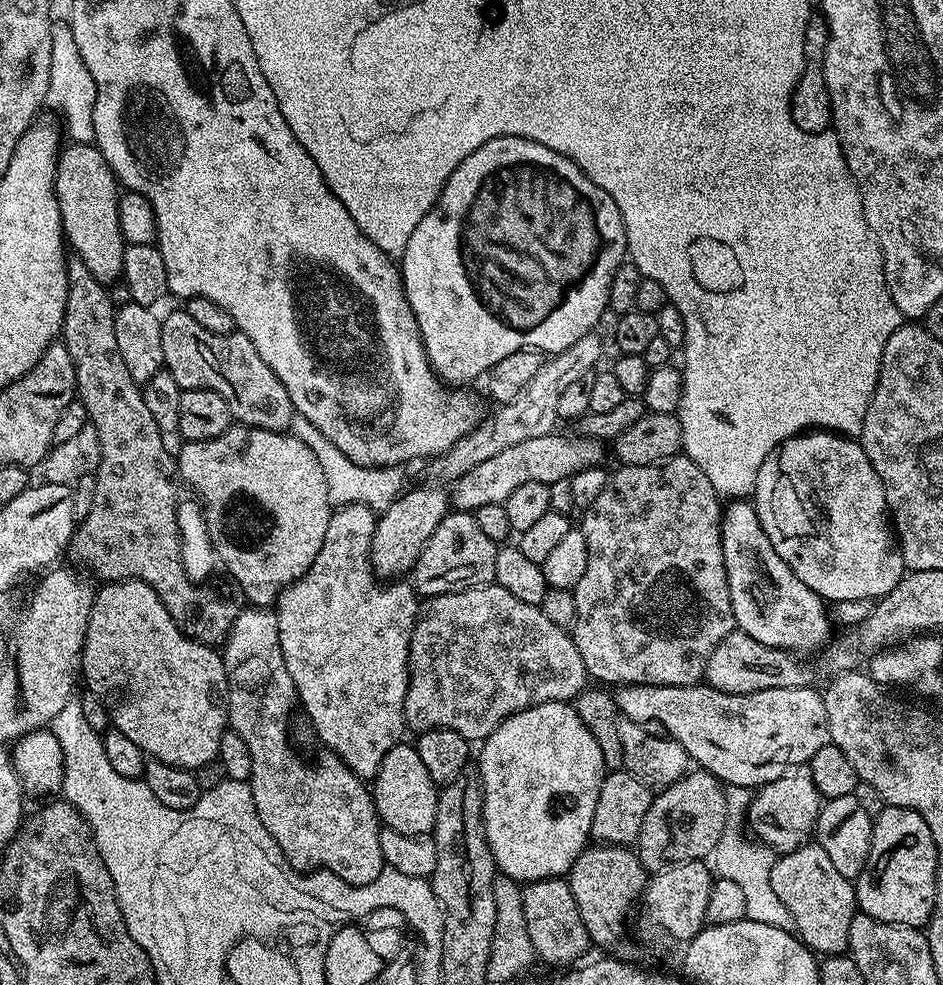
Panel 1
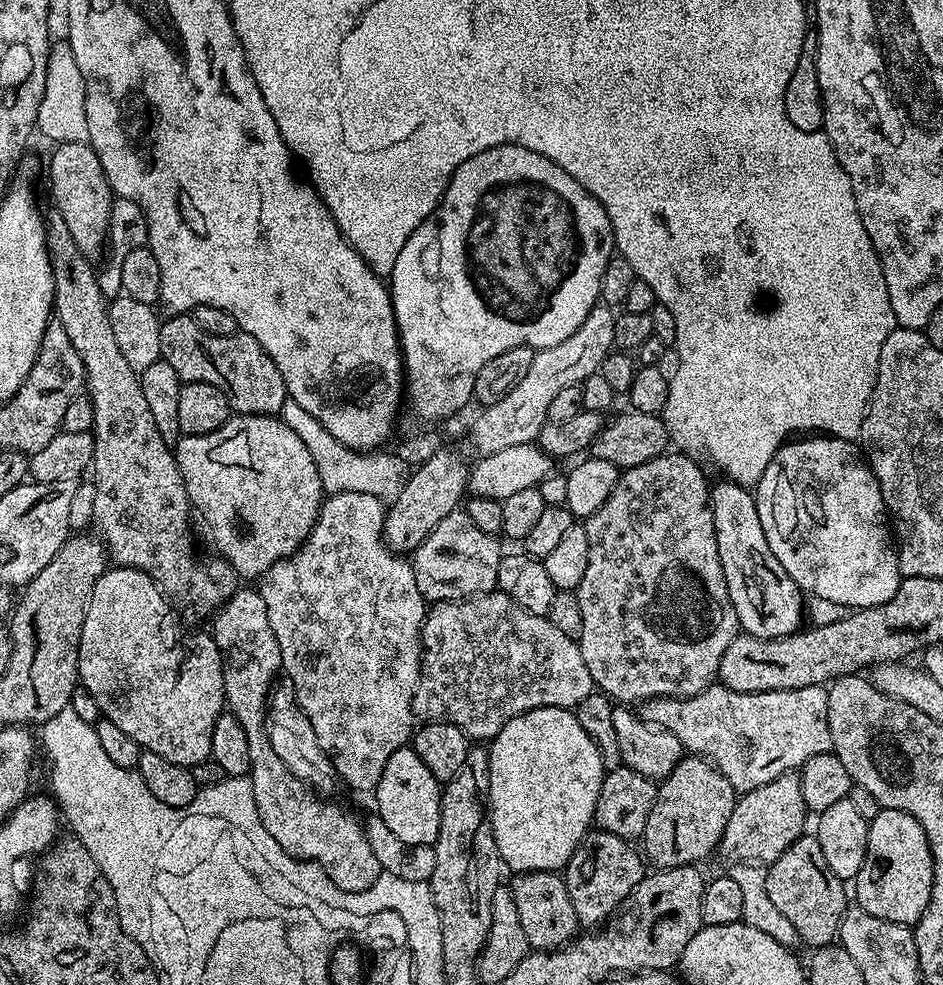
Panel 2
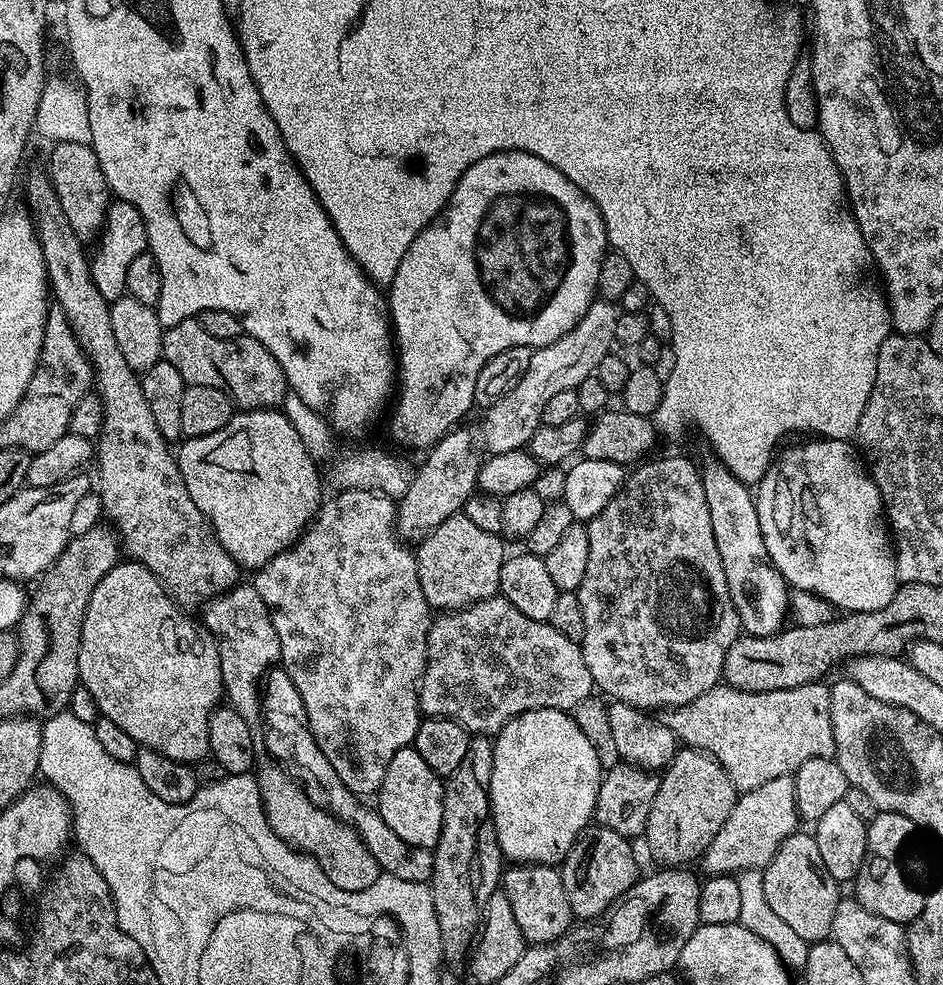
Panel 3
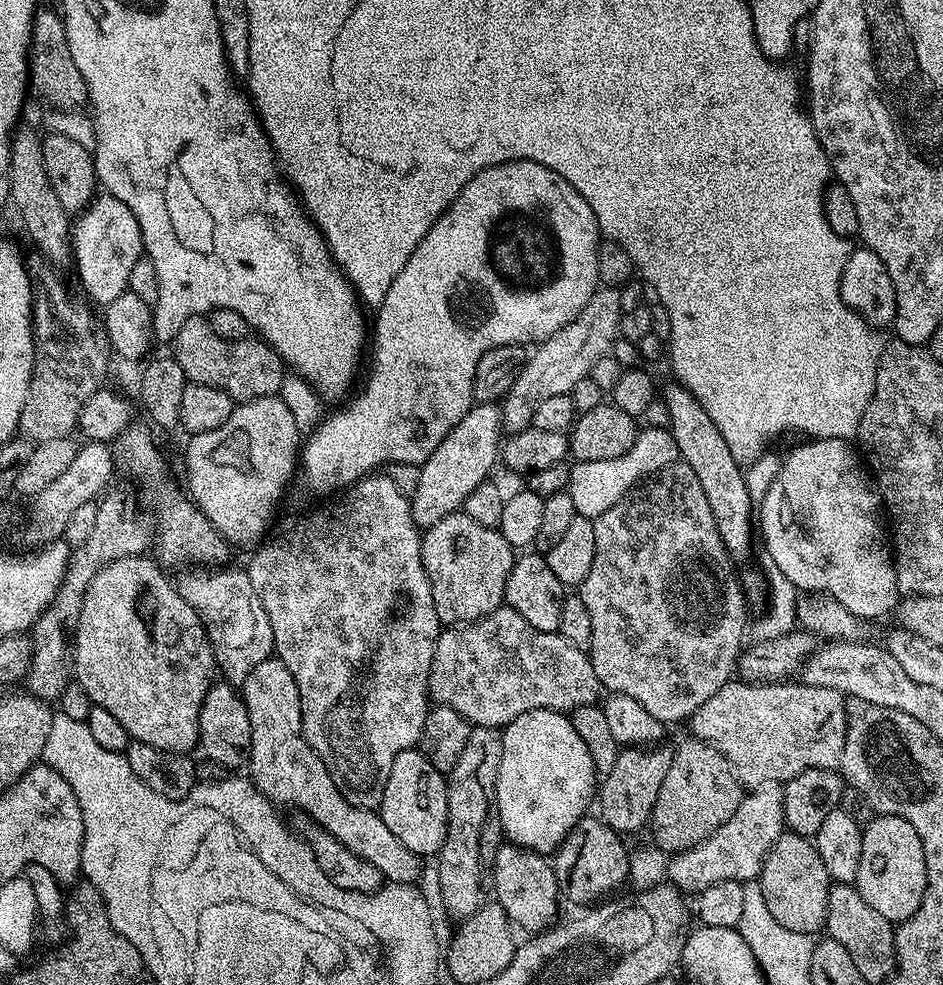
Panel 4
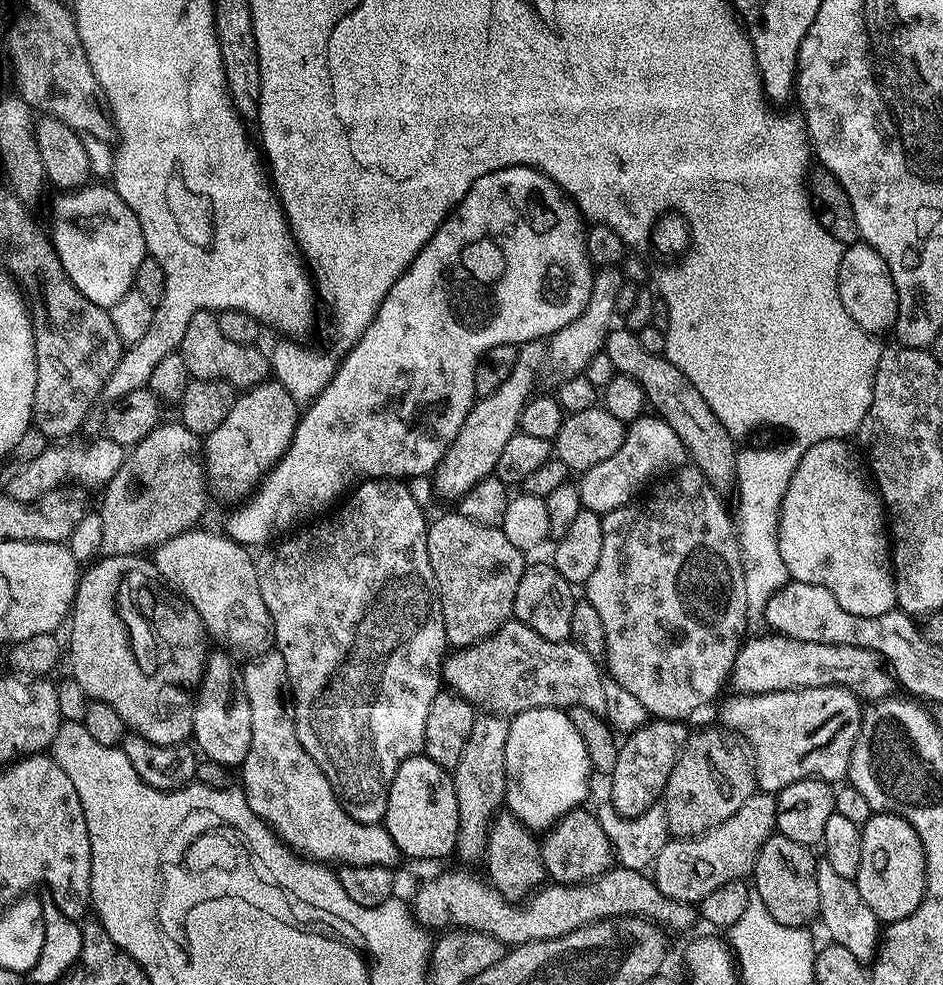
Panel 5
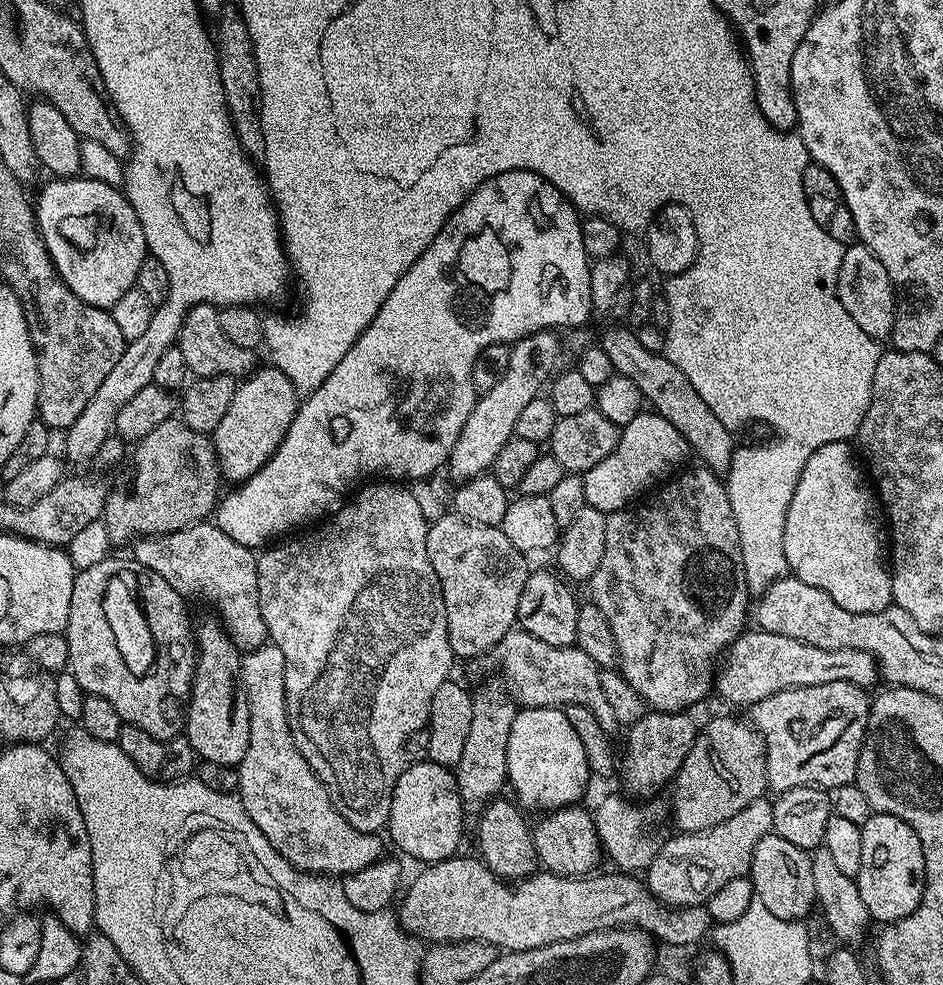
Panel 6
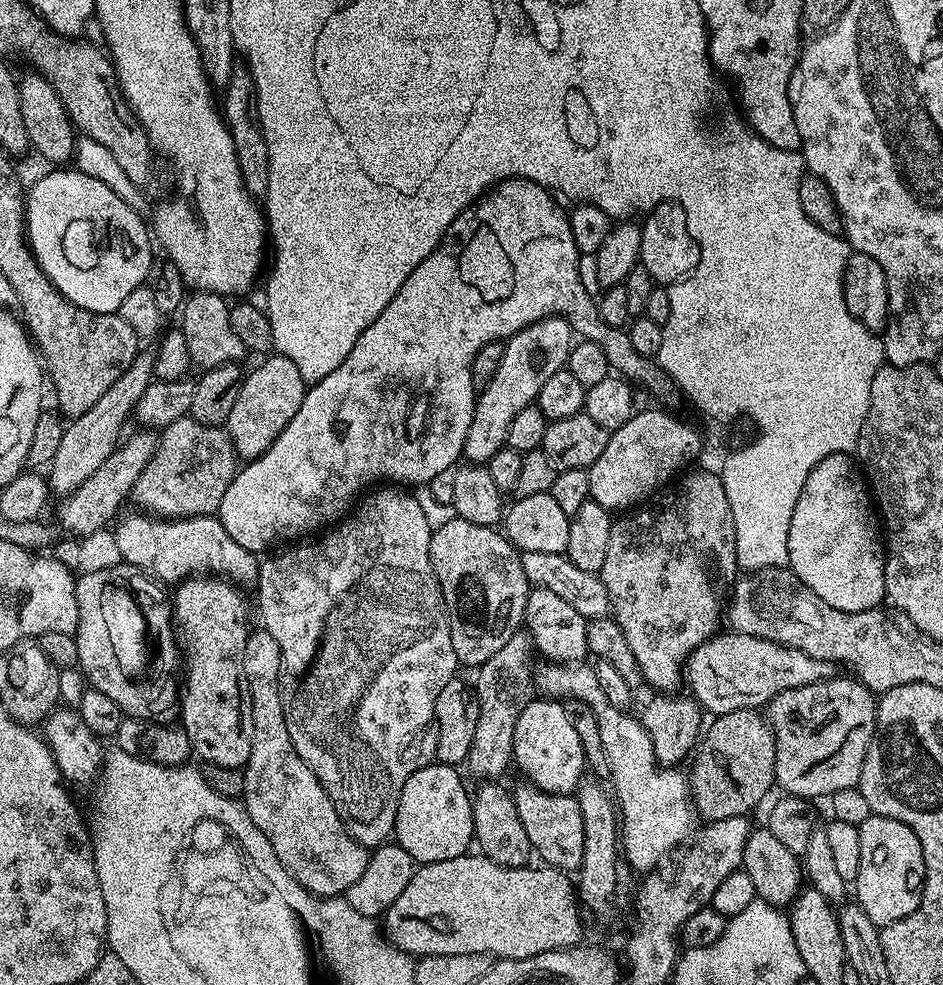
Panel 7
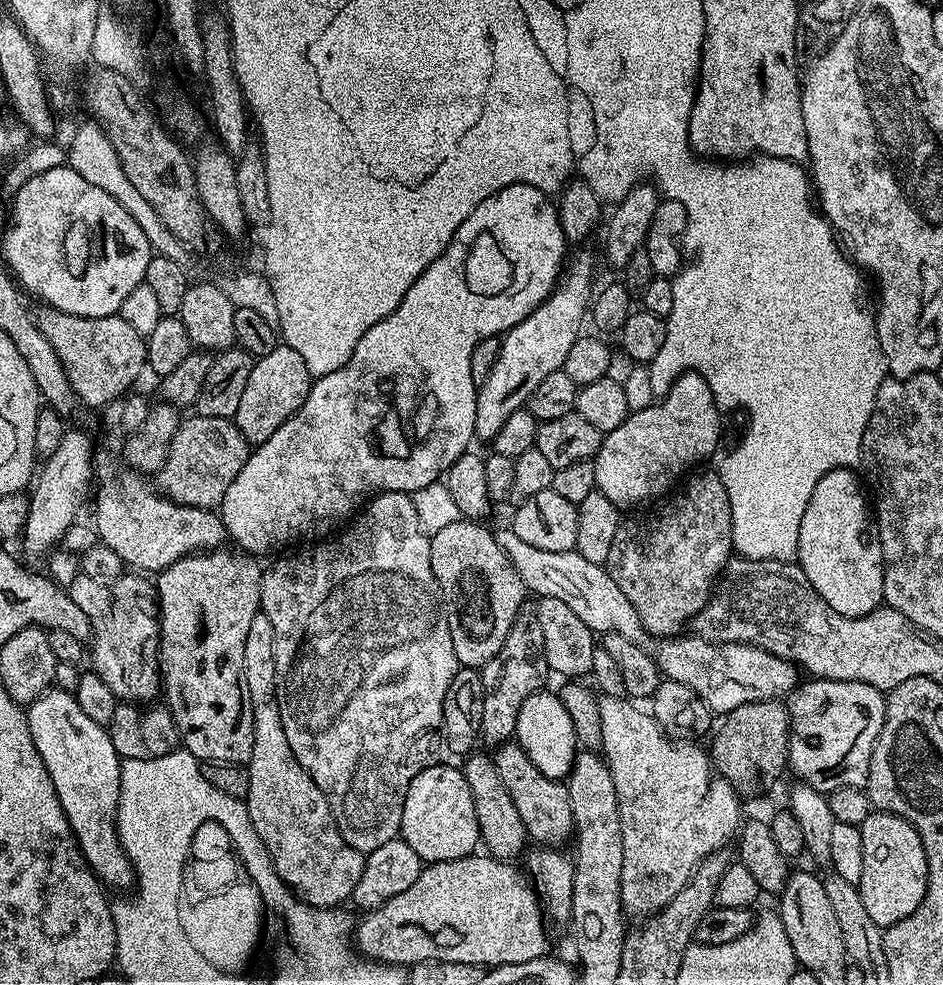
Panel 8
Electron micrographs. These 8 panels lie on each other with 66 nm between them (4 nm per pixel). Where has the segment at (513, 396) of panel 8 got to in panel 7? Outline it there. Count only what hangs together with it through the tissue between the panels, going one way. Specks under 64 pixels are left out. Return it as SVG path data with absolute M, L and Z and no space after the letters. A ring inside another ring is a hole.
M547 316L508 337L502 366L498 366L494 378L490 378L490 386L479 389L476 397L474 418L464 443L464 456L469 461L487 462L507 445L510 422L514 422L526 405L535 401L538 390L542 390L542 382L567 365L568 351L573 343L572 328L562 316Z

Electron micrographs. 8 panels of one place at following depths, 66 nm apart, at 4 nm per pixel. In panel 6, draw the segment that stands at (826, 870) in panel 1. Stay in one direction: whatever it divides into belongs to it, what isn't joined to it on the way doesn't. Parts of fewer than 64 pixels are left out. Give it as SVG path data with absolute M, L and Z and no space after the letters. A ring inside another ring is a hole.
M769 834L754 846L750 879L756 899L766 905L766 910L783 920L803 921L817 907L814 894L814 866L811 855L805 849L786 842L786 838Z

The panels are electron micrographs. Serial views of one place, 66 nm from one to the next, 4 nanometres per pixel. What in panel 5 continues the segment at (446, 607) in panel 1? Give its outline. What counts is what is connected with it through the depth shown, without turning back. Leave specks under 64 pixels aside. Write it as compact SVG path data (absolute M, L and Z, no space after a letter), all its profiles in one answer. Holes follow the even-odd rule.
M510 619L496 632L475 644L467 644L449 651L444 658L442 680L456 695L468 701L473 708L484 714L511 718L520 712L535 708L563 708L586 706L586 710L594 710L603 714L606 710L606 690L604 689L605 673L598 665L597 657L586 654L568 640L550 642L542 638L530 626L521 620Z

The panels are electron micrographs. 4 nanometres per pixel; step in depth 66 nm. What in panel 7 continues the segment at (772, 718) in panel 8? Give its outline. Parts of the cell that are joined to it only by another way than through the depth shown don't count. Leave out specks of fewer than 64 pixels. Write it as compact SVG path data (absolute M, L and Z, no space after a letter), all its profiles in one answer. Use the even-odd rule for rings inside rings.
M755 708L734 710L730 714L715 717L711 722L713 724L709 728L707 725L691 761L690 791L694 807L708 822L731 816L748 816L751 808L758 807L763 802L764 795L776 784L776 739L772 725Z

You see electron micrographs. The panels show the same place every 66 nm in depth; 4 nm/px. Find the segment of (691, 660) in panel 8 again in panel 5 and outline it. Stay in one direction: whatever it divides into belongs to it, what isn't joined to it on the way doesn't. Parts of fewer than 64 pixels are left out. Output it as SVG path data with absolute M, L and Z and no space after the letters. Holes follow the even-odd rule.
M770 634L758 640L745 639L732 667L730 684L737 693L790 692L793 688L845 688L864 702L887 700L897 690L894 679L883 656L862 646L802 642L789 636Z

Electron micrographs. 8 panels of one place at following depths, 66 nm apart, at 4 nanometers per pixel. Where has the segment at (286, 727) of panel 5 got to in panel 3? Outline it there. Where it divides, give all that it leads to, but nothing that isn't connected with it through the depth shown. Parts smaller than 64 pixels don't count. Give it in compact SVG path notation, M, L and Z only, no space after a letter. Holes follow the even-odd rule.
M273 666L268 669L262 681L262 695L260 697L260 711L262 713L262 744L268 747L268 752L273 761L279 762L299 783L304 792L323 812L331 812L341 823L352 828L360 836L374 854L381 873L403 878L405 882L422 882L428 884L432 879L434 870L433 849L422 846L410 846L410 842L402 842L390 826L386 826L375 807L367 808L365 801L356 796L338 778L334 766L318 750L318 742L314 742L314 734L308 728L306 710L302 706L302 694L298 694L298 686L290 682L290 674L286 674L283 666Z

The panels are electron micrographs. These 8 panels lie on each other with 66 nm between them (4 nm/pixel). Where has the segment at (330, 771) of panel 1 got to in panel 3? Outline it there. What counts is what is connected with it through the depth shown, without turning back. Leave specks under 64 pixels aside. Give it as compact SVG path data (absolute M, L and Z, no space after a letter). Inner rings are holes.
M241 582L228 592L213 596L203 605L202 611L202 623L211 632L218 646L227 703L235 712L242 714L242 718L246 718L251 728L259 729L262 713L258 685L268 669L280 658L280 643L274 630L272 615L268 613L256 587L247 582ZM261 763L255 773L256 781L262 794L264 813L278 838L282 838L292 848L299 848L300 851L313 856L326 870L326 878L334 882L342 890L366 890L366 886L374 886L381 876L380 867L366 850L361 838L352 828L341 823L331 812L323 812L304 792L303 787L283 767L275 763Z

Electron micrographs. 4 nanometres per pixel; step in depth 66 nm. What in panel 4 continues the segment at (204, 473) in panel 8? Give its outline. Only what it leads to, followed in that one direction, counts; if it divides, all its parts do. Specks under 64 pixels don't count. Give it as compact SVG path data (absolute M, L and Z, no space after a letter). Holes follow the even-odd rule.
M105 491L98 503L98 519L94 522L94 534L90 538L86 538L86 542L82 542L82 546L71 549L68 558L68 569L58 594L30 629L34 647L32 650L32 665L26 677L26 688L31 695L45 702L56 702L59 701L60 695L66 690L66 686L70 682L70 637L76 631L76 623L82 614L84 595L90 586L90 582L94 582L94 574L98 574L98 570L102 570L107 564L118 558L139 556L147 553L149 548L150 528L149 525L148 528L144 525L144 520L140 517L140 512L136 509L135 498L128 492Z

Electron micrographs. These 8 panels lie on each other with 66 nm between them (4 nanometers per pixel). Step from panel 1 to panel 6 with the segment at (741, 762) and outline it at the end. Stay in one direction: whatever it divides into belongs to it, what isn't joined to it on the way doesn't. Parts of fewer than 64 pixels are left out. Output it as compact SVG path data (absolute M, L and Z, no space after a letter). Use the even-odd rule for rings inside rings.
M826 682L822 686L788 688L785 692L762 698L762 702L751 705L750 723L764 737L764 761L768 775L768 788L779 794L797 788L810 786L831 790L851 784L856 779L858 754L868 733L868 709L870 700L865 689L850 682Z

